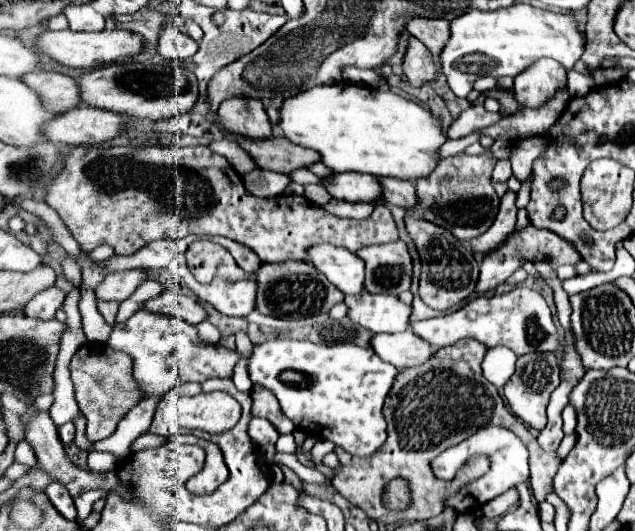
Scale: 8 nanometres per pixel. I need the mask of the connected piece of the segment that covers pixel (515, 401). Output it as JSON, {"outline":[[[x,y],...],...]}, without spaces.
{"outline":[[[527,353],[523,357],[517,359],[517,369],[513,373],[513,377],[507,381],[507,385],[503,387],[505,397],[509,401],[511,411],[531,429],[541,431],[547,425],[547,403],[549,403],[549,395],[551,391],[559,385],[559,363],[557,363],[557,355],[555,353]]]}

